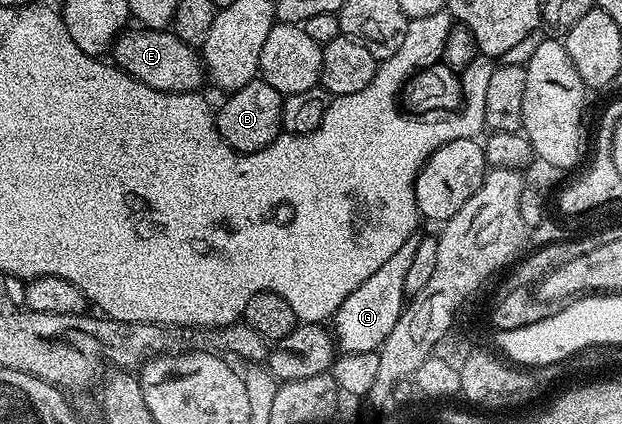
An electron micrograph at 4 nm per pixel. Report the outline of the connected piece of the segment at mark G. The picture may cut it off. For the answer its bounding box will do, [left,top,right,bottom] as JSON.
[332,235,422,353]

